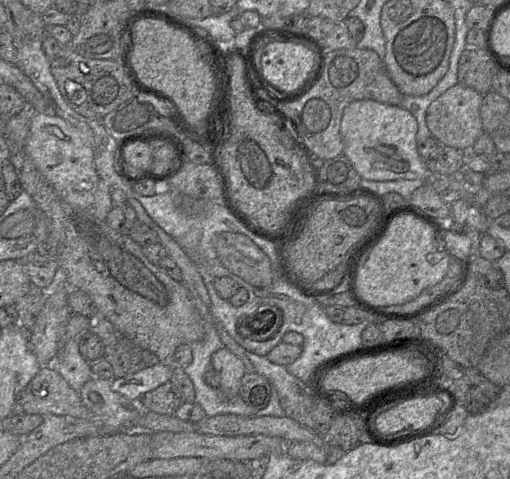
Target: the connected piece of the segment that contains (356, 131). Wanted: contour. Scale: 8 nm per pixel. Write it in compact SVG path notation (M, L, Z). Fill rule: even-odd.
M375 100L352 101L344 109L341 119L343 154L365 180L429 179L432 176L428 176L417 149L417 129L415 117L405 108Z

